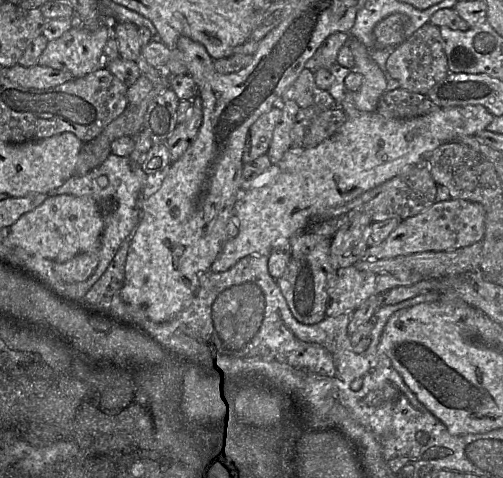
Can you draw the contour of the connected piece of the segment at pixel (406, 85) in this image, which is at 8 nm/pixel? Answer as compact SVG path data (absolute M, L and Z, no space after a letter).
M429 22L406 38L402 44L391 49L386 61L386 70L391 78L399 83L401 89L426 95L432 87L449 74L445 41L439 27Z

